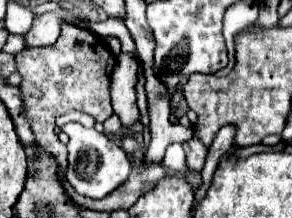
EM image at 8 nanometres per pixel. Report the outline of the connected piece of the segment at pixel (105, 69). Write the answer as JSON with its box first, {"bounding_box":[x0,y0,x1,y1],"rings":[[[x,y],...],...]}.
{"bounding_box":[16,24,114,168],"rings":[[[62,24],[56,44],[44,48],[30,48],[16,54],[16,70],[22,76],[20,96],[24,104],[24,116],[30,120],[30,130],[36,142],[54,156],[60,168],[66,168],[66,146],[58,140],[56,118],[70,112],[82,110],[96,122],[104,122],[112,116],[110,104],[110,74],[114,68],[114,56],[106,42],[96,38],[90,30],[74,24]]]}

